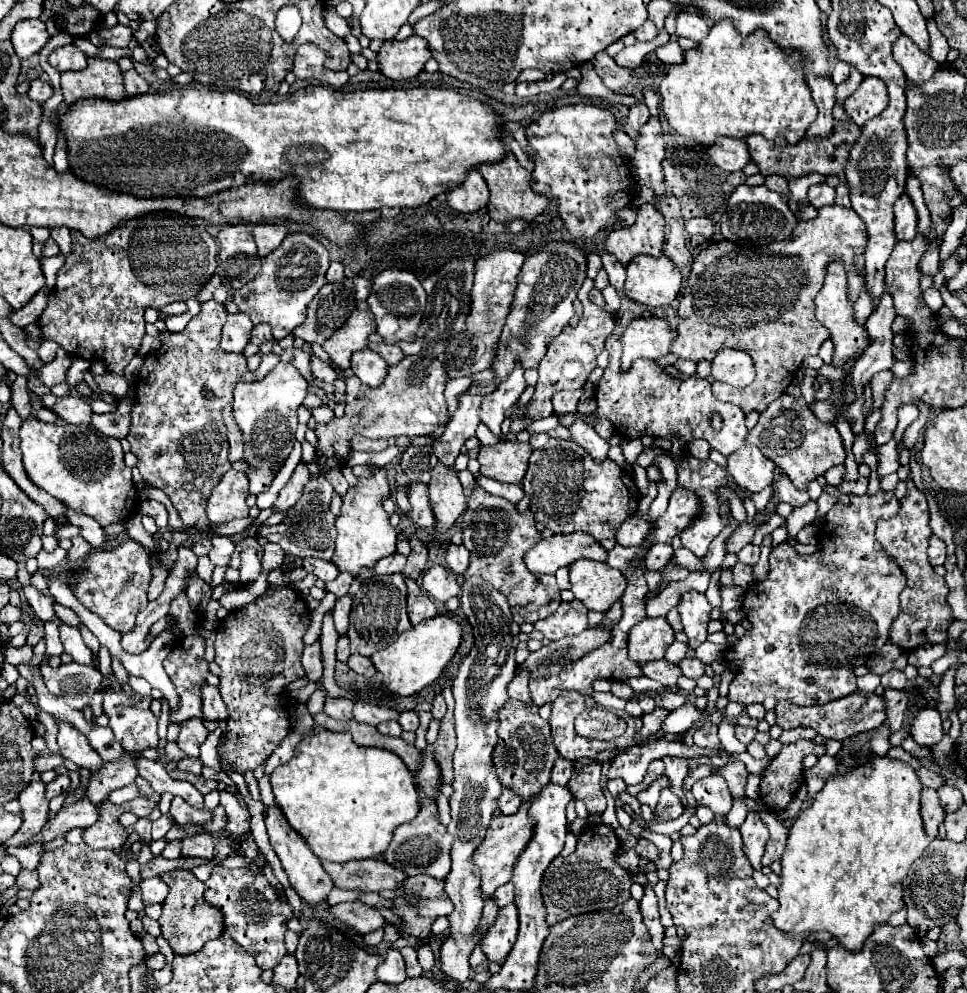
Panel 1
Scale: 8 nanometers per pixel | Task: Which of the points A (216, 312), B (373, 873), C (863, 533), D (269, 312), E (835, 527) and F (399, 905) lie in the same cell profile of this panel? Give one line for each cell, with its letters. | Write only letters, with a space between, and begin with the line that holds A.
A
B
C E
D
F

